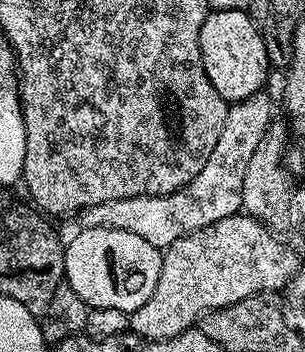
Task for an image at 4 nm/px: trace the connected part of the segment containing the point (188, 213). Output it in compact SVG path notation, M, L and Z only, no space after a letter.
M266 92L233 103L224 116L224 128L220 128L220 140L216 140L212 156L208 156L204 168L200 168L192 181L171 194L132 196L92 204L92 208L81 211L81 225L85 228L120 228L136 232L136 236L148 240L148 244L165 248L180 240L180 236L188 236L200 228L208 228L208 224L216 224L216 220L239 213L242 210L244 168L248 168L248 159L256 144L260 144L260 136L264 136L271 121L270 98Z

